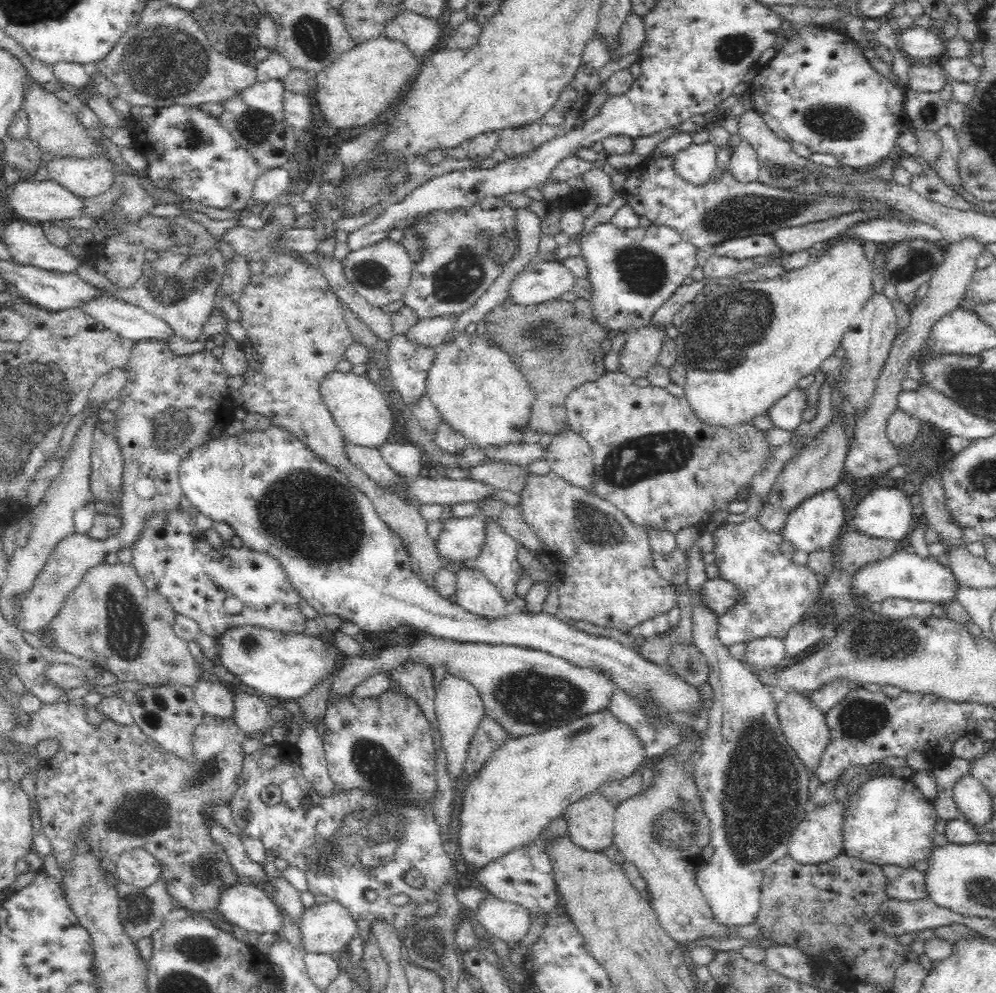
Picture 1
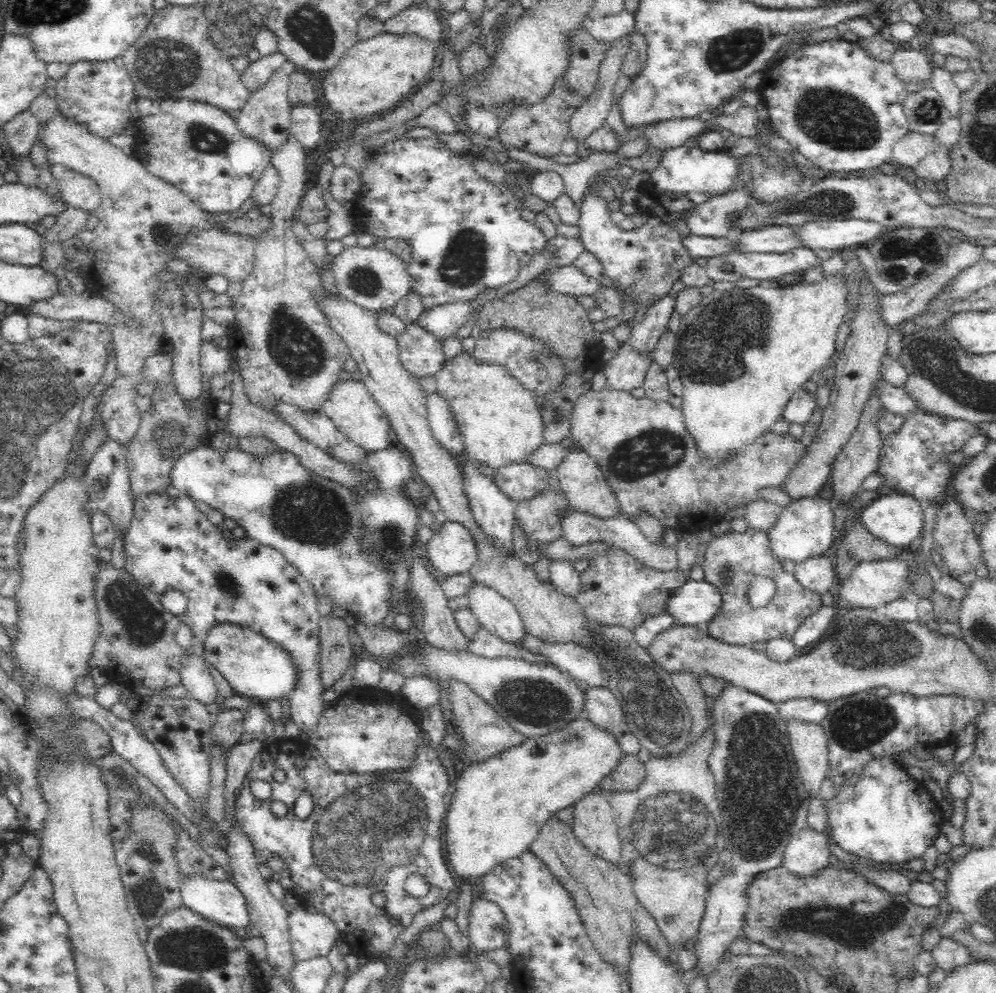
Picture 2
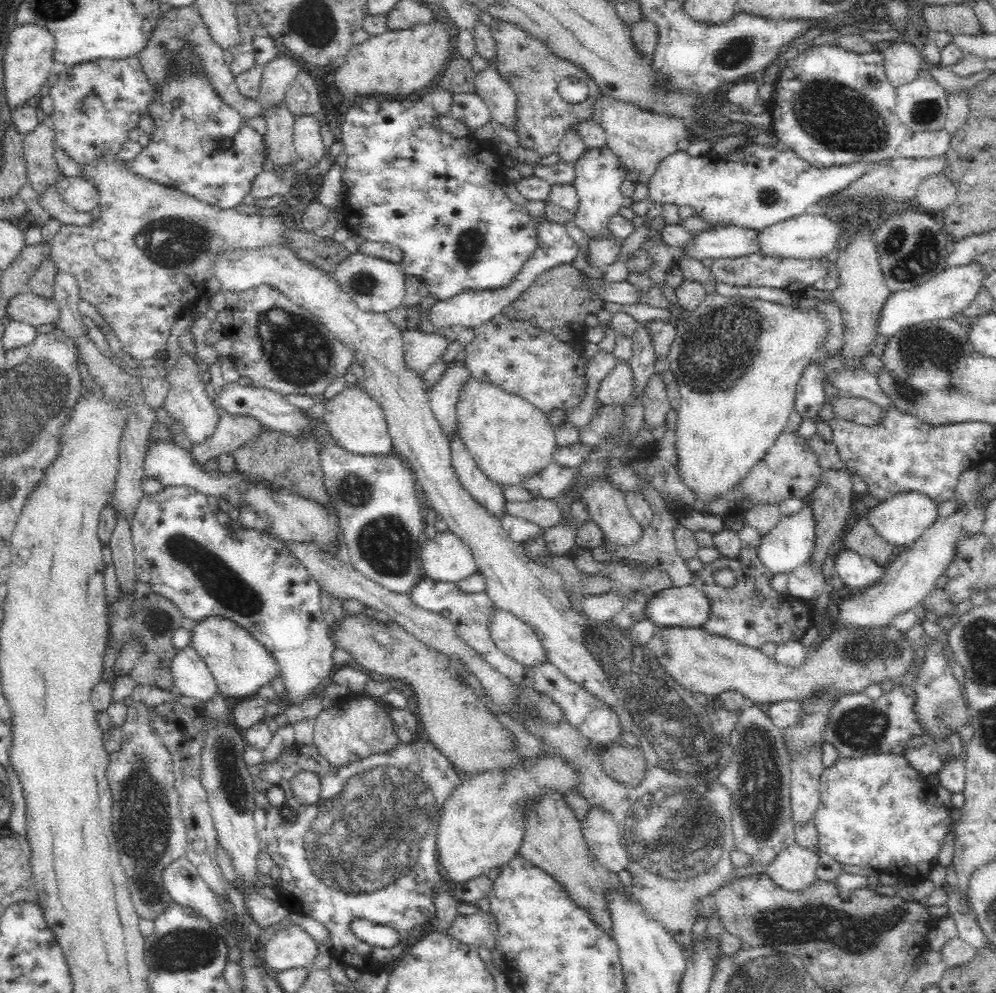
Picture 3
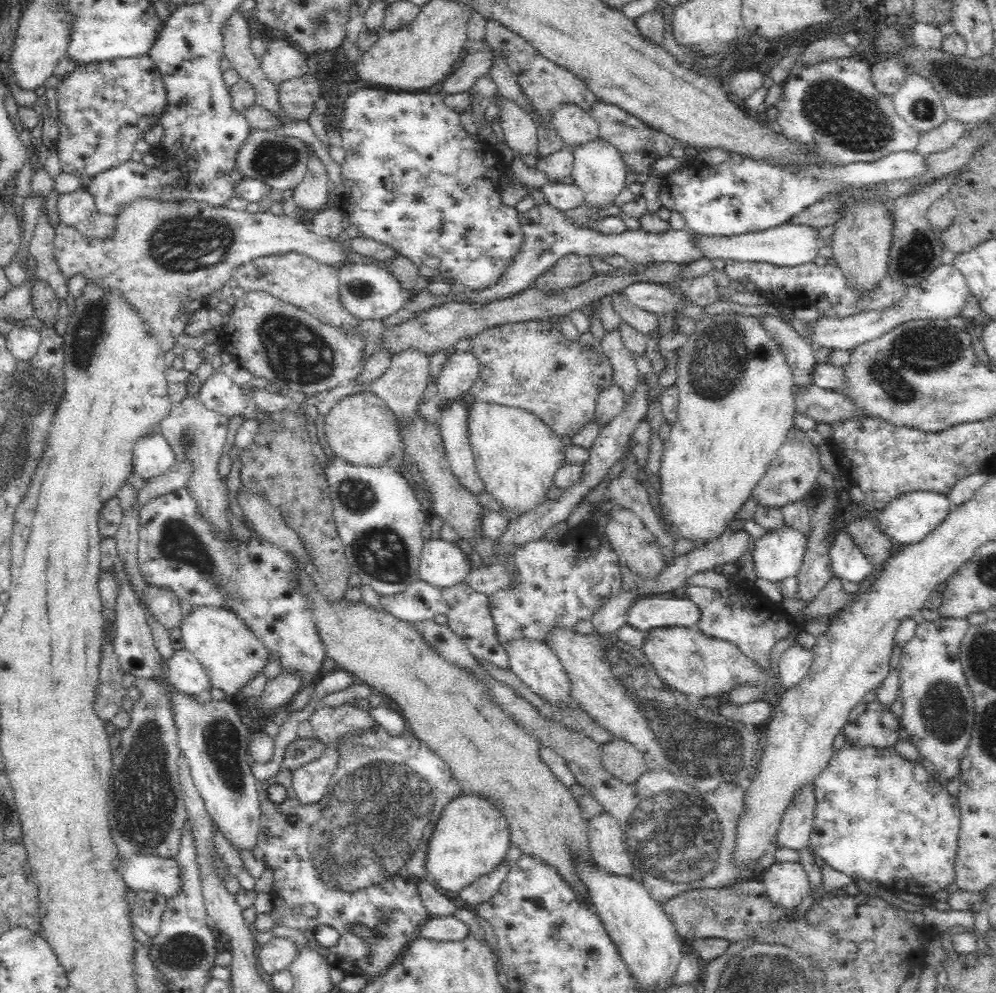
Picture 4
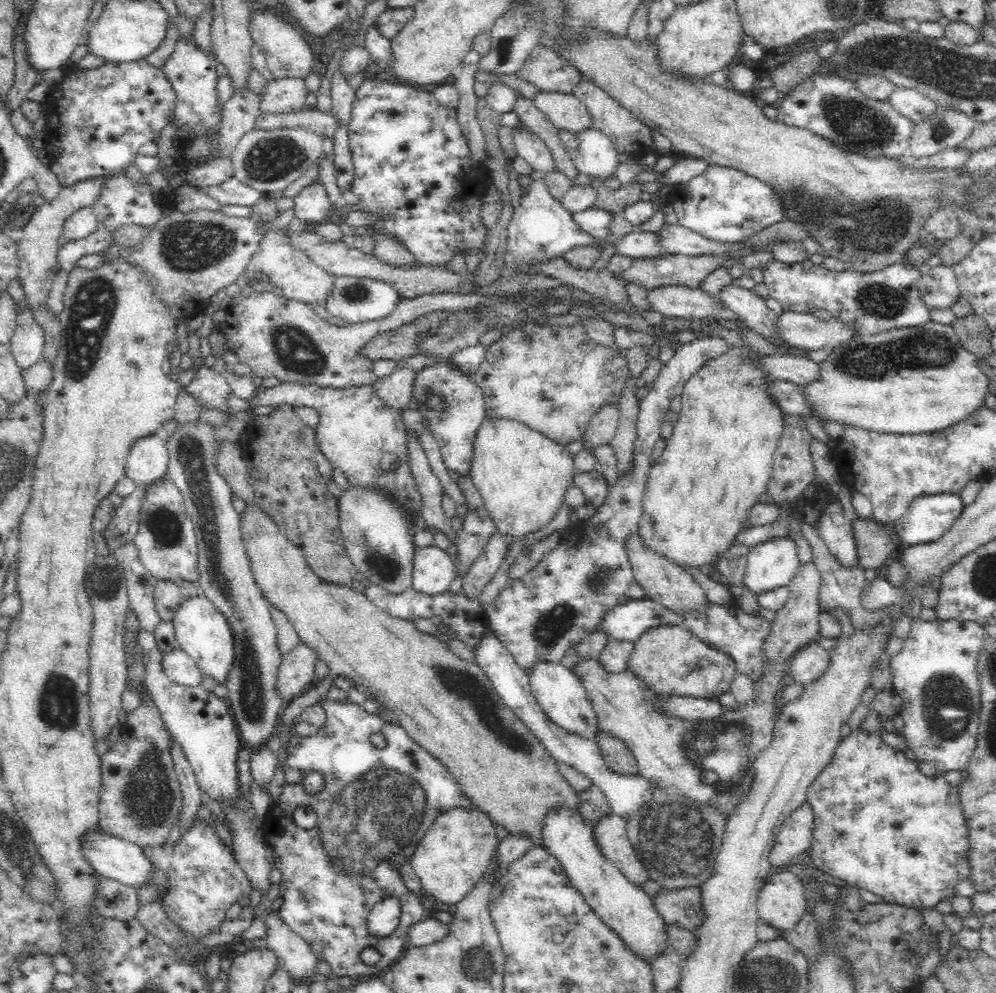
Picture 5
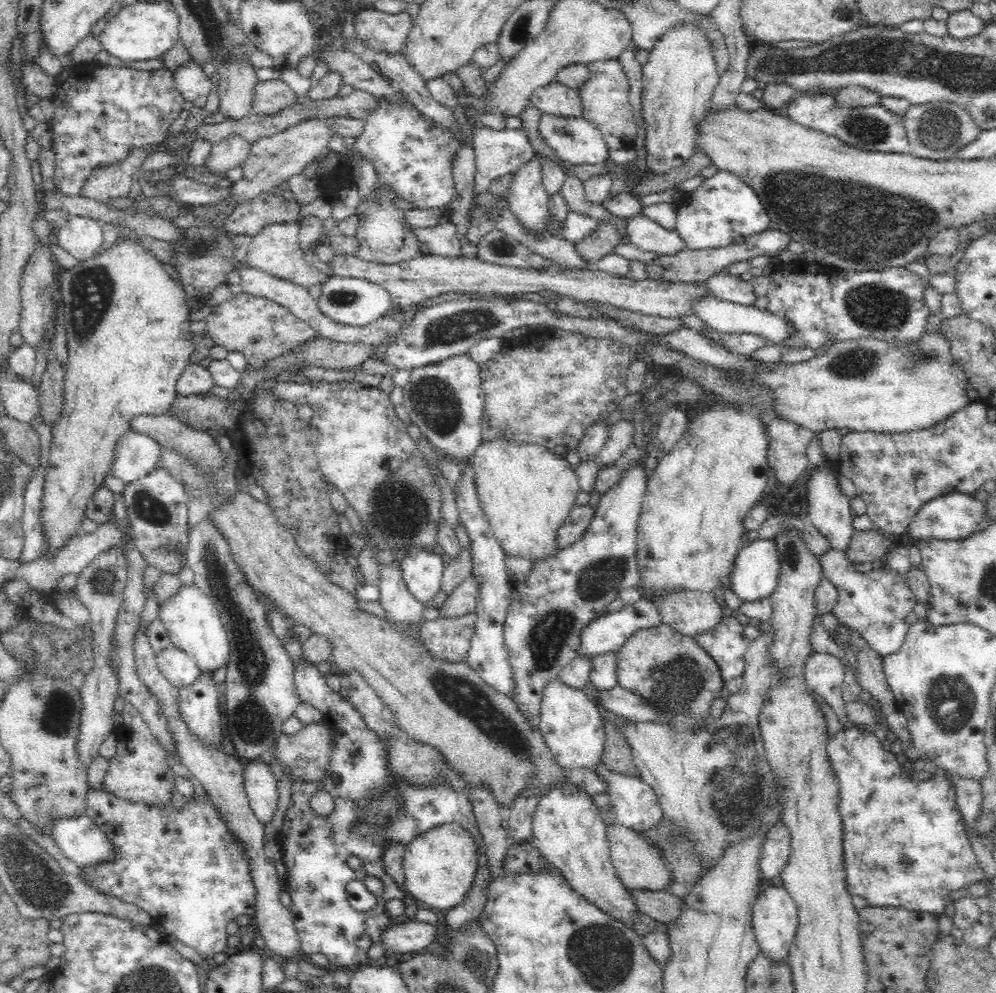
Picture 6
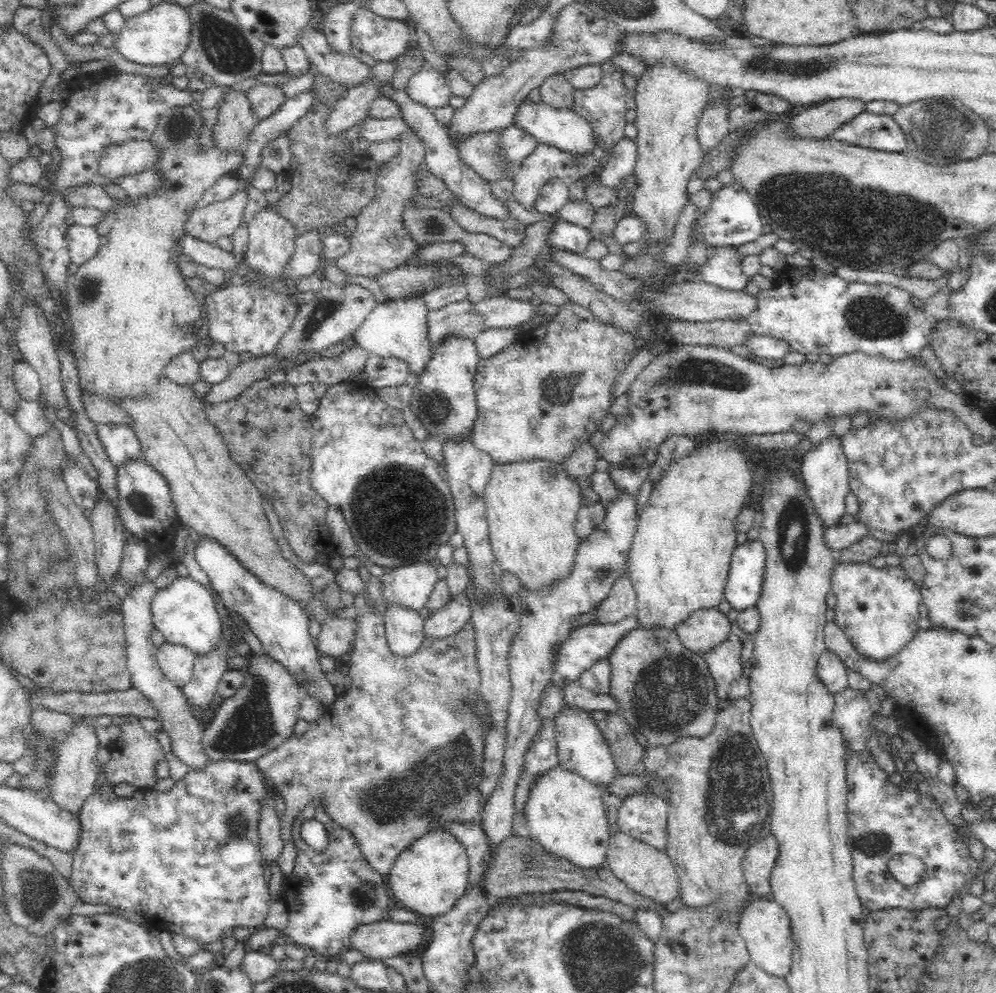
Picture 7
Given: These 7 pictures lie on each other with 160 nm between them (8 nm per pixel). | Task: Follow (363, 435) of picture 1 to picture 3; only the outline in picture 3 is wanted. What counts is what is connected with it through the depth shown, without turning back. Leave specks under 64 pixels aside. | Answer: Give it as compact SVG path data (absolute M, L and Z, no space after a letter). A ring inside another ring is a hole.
M345 388L324 404L326 412L322 422L338 447L360 456L388 456L394 452L383 408L364 389Z

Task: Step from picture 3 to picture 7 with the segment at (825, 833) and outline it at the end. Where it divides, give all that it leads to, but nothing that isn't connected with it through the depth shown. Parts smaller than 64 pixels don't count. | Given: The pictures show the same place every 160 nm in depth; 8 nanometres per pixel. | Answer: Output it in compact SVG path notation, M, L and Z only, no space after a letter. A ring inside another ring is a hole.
M847 750L845 760L847 775L847 820L849 821L849 850L853 859L853 879L855 889L864 908L871 911L883 908L904 908L919 911L930 907L945 908L952 902L956 893L977 876L979 863L972 857L968 845L963 842L957 828L944 817L943 811L934 798L919 796L916 790L901 790L890 782L889 776L872 755L858 755ZM894 856L914 856L922 860L924 877L912 886L900 884L888 873L888 862Z

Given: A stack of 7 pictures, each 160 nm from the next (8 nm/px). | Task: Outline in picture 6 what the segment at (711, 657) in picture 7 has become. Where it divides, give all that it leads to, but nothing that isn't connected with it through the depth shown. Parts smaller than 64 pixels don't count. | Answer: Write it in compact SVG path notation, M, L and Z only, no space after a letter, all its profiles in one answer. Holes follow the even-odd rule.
M730 614L716 628L694 639L714 659L720 669L722 682L726 685L733 678L743 676L744 654L758 634L756 624L737 620L734 614Z

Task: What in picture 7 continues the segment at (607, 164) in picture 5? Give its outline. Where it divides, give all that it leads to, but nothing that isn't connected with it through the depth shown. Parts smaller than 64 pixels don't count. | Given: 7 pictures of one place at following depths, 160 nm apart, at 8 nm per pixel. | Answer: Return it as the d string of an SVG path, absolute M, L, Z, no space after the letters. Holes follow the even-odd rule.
M522 100L518 104L512 125L516 125L516 127L530 133L538 143L552 144L552 146L557 146L560 150L573 152L574 154L595 152L592 127L584 118L567 108L554 108L542 101Z

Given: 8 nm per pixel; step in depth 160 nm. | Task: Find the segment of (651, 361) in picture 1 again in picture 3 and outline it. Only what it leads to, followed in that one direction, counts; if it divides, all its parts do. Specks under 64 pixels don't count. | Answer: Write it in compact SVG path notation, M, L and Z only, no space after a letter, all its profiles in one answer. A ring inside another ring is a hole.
M618 361L614 370L600 382L597 399L602 405L622 405L632 398L634 391L633 373L629 364Z

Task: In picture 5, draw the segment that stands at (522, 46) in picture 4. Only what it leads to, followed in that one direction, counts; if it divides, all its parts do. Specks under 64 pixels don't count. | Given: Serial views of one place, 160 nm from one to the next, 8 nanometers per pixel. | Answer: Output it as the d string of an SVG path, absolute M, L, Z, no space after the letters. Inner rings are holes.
M540 43L529 52L525 63L515 72L522 80L531 82L546 92L571 93L583 75L569 60Z

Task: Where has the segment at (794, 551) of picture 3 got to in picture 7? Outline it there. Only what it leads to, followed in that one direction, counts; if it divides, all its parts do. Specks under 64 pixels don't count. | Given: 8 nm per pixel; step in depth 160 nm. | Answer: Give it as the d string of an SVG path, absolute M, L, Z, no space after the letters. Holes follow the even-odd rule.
M746 541L734 548L723 596L734 610L755 606L762 589L766 551L762 541Z

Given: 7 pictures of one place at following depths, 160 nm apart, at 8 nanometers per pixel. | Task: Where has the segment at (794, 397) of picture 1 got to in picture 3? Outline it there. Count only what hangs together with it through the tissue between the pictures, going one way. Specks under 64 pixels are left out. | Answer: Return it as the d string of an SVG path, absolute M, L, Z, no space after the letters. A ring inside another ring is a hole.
M813 359L808 363L797 383L794 410L804 419L816 419L827 398L823 384L826 375L816 361Z

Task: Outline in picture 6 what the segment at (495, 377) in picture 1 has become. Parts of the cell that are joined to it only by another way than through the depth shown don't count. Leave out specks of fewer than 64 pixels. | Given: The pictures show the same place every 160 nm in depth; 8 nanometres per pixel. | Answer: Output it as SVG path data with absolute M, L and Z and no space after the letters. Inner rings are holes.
M496 439L481 444L472 458L475 472L476 490L480 504L491 529L506 556L522 557L533 564L544 559L555 557L558 529L566 520L567 514L577 504L576 495L579 482L575 470L570 467L565 458L554 455L546 448L534 444L520 444L514 440Z

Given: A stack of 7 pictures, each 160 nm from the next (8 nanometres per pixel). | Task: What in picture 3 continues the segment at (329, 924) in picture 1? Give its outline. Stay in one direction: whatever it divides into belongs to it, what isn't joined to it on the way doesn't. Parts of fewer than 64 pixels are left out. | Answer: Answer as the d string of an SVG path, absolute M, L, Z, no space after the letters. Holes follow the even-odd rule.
M289 925L280 927L277 934L259 949L264 967L281 971L313 965L317 944L302 928Z

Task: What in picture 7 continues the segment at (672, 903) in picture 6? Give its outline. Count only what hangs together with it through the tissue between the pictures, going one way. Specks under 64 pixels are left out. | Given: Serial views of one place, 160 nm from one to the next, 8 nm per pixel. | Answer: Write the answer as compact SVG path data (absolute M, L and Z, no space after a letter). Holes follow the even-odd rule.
M511 835L508 840L504 840L499 848L492 868L486 870L484 878L480 882L480 891L492 902L528 893L547 893L566 889L578 890L594 896L604 896L635 909L651 908L664 916L668 913L665 904L654 903L652 899L630 890L619 878L614 877L614 874L606 866L602 869L576 867L567 859L553 857L532 838Z

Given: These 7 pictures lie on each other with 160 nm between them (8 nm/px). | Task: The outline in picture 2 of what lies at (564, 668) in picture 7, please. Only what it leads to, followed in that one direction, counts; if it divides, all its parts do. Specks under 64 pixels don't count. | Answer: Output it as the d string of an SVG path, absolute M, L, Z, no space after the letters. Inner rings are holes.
M690 579L682 585L670 596L664 612L674 617L675 624L703 628L718 614L722 606L721 595L712 584L704 580L698 582Z

